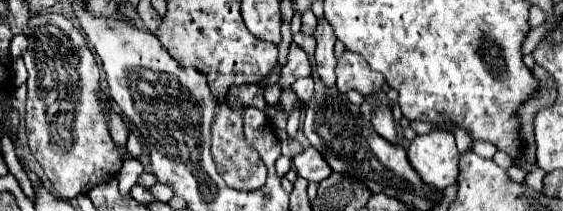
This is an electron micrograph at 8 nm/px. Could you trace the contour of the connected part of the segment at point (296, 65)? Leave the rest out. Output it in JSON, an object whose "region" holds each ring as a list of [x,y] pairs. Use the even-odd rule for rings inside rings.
{"region":[[[291,43],[289,47],[289,57],[287,57],[287,65],[281,69],[281,77],[279,77],[279,87],[291,87],[295,79],[311,75],[311,65],[309,59],[305,55],[305,51],[301,47],[297,47],[295,43]]]}

